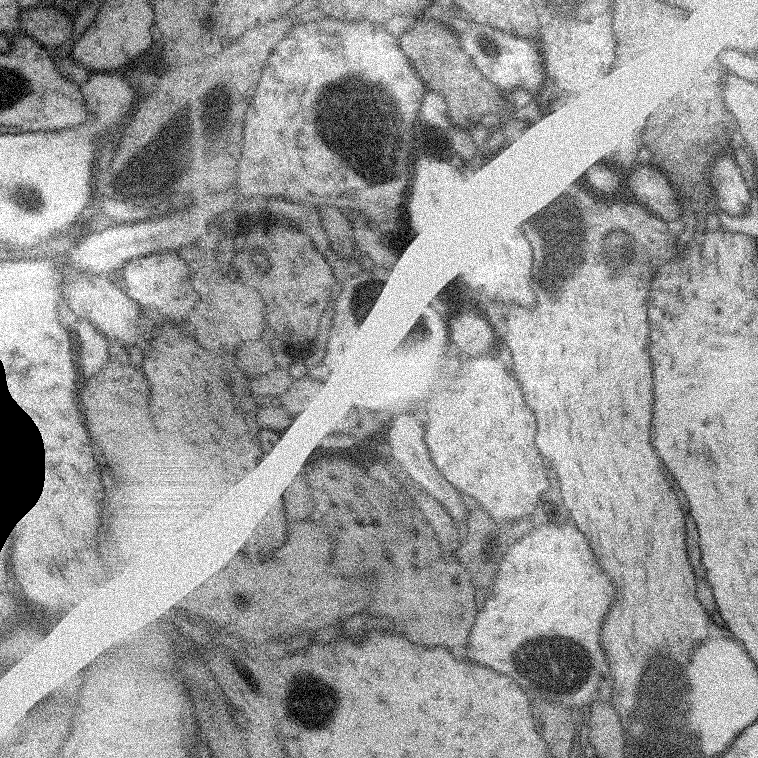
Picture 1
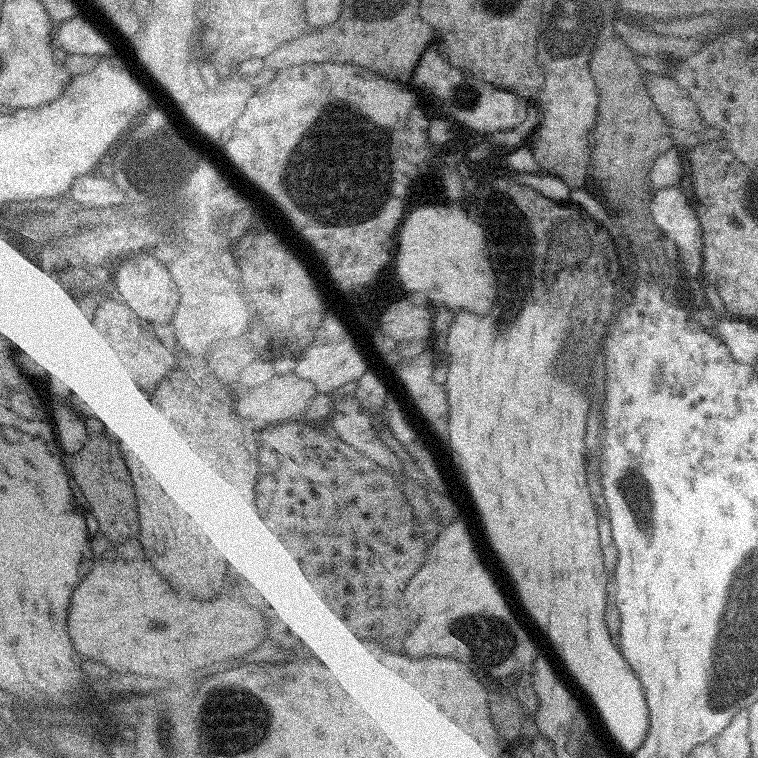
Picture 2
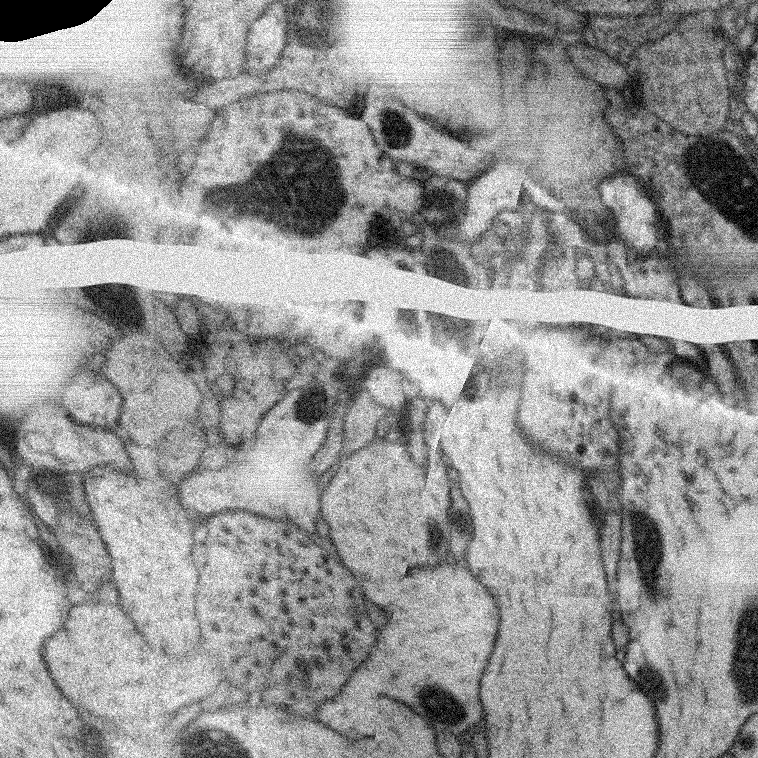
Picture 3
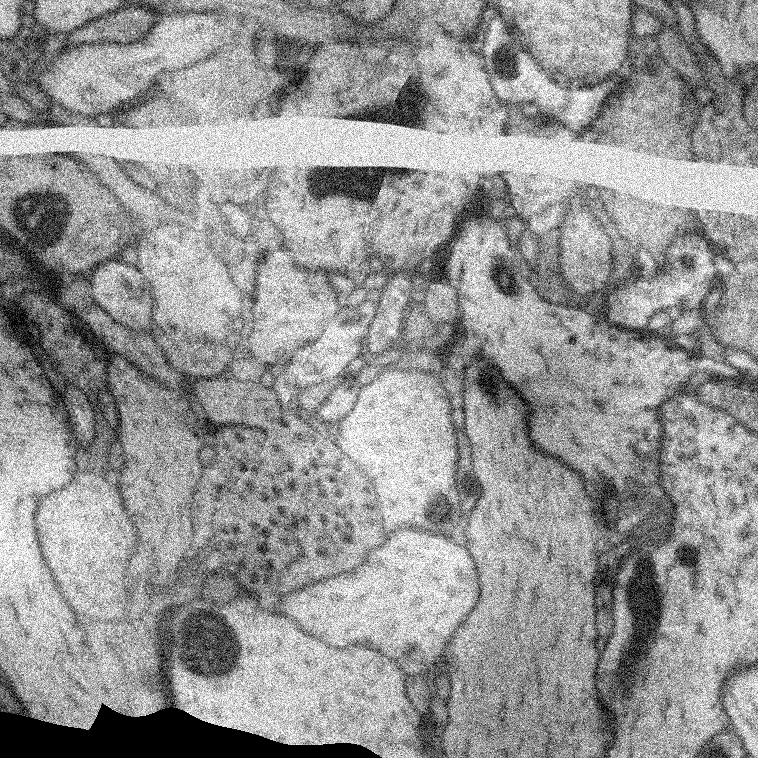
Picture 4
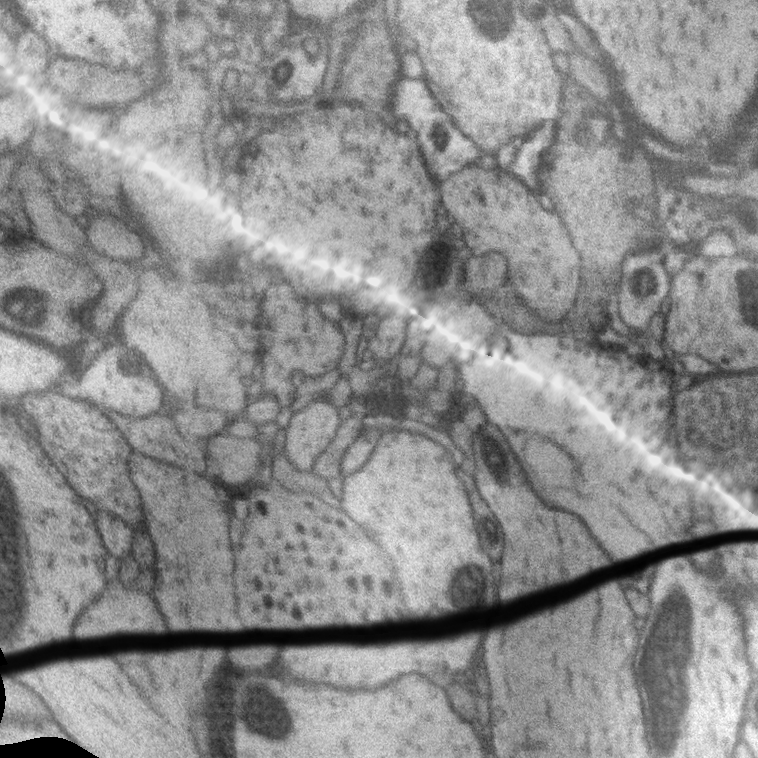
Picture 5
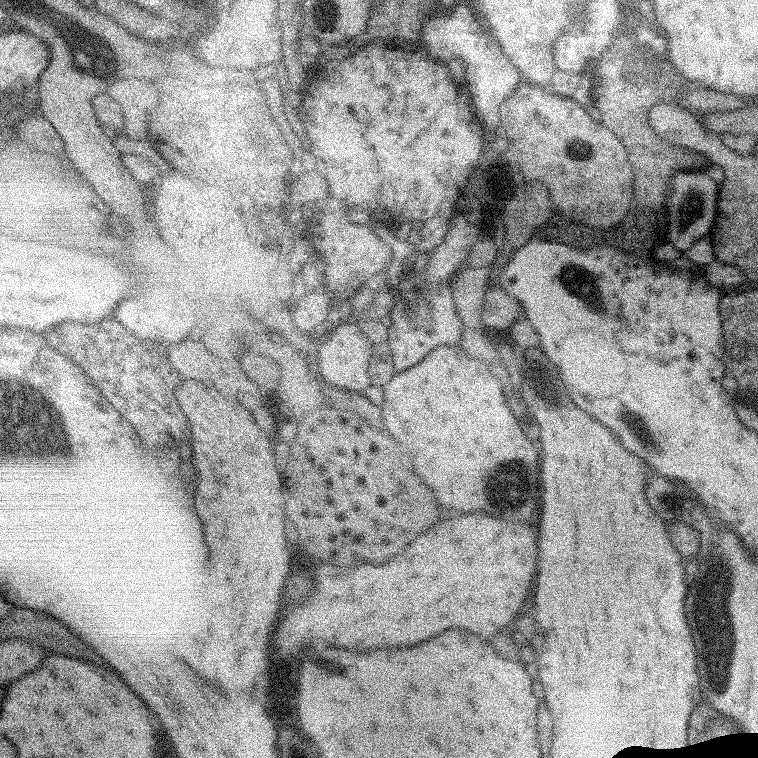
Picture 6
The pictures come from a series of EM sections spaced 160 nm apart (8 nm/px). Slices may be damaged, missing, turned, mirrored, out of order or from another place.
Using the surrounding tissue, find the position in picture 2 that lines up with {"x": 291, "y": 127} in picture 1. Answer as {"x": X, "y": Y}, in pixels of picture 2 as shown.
{"x": 261, "y": 173}

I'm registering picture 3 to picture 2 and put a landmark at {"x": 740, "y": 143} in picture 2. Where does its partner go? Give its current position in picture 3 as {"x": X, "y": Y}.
{"x": 696, "y": 121}

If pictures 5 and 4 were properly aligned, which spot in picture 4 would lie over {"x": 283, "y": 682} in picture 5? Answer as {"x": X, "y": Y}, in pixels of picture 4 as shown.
{"x": 243, "y": 629}

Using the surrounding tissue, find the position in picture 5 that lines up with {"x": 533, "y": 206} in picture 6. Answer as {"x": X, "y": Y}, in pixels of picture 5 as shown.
{"x": 480, "y": 291}

